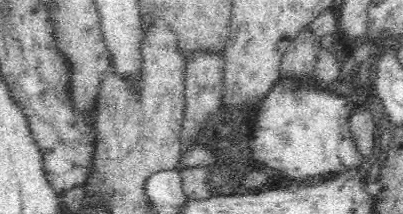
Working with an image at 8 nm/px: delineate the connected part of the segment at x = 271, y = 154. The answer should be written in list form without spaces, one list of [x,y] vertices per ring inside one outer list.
[[[311,80],[300,95],[286,95],[286,91],[282,90],[276,82],[275,89],[269,92],[269,95],[261,102],[261,107],[258,107],[257,118],[253,122],[256,128],[252,136],[248,138],[248,148],[252,151],[253,160],[258,159],[260,163],[283,171],[291,180],[315,173],[324,173],[330,169],[341,169],[344,172],[349,165],[359,166],[364,160],[364,156],[352,140],[346,120],[348,110],[350,110],[348,101],[338,99],[330,90],[318,93],[310,85]]]

